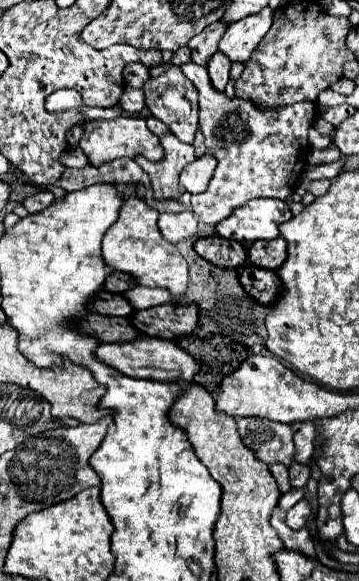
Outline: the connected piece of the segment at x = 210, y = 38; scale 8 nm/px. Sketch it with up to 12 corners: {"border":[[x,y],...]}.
{"border":[[212,23],[194,39],[192,61],[206,65],[218,51],[228,23]]}

